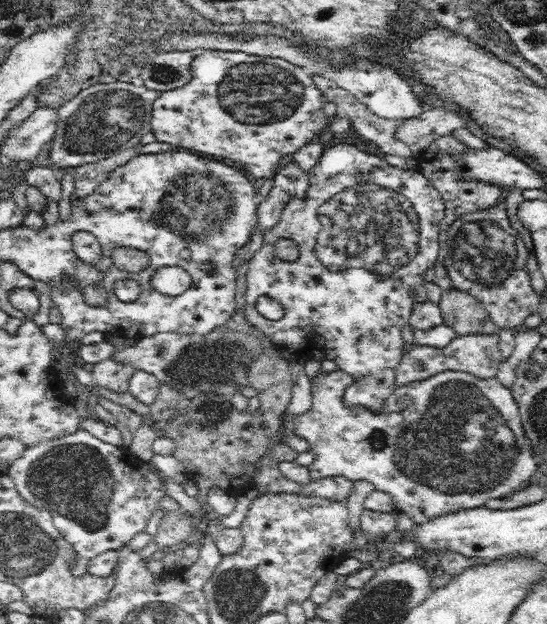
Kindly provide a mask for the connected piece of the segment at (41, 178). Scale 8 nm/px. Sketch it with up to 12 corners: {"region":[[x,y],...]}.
{"region":[[29,168],[21,175],[44,193],[48,210],[43,218],[58,220],[62,184],[52,168]]}

